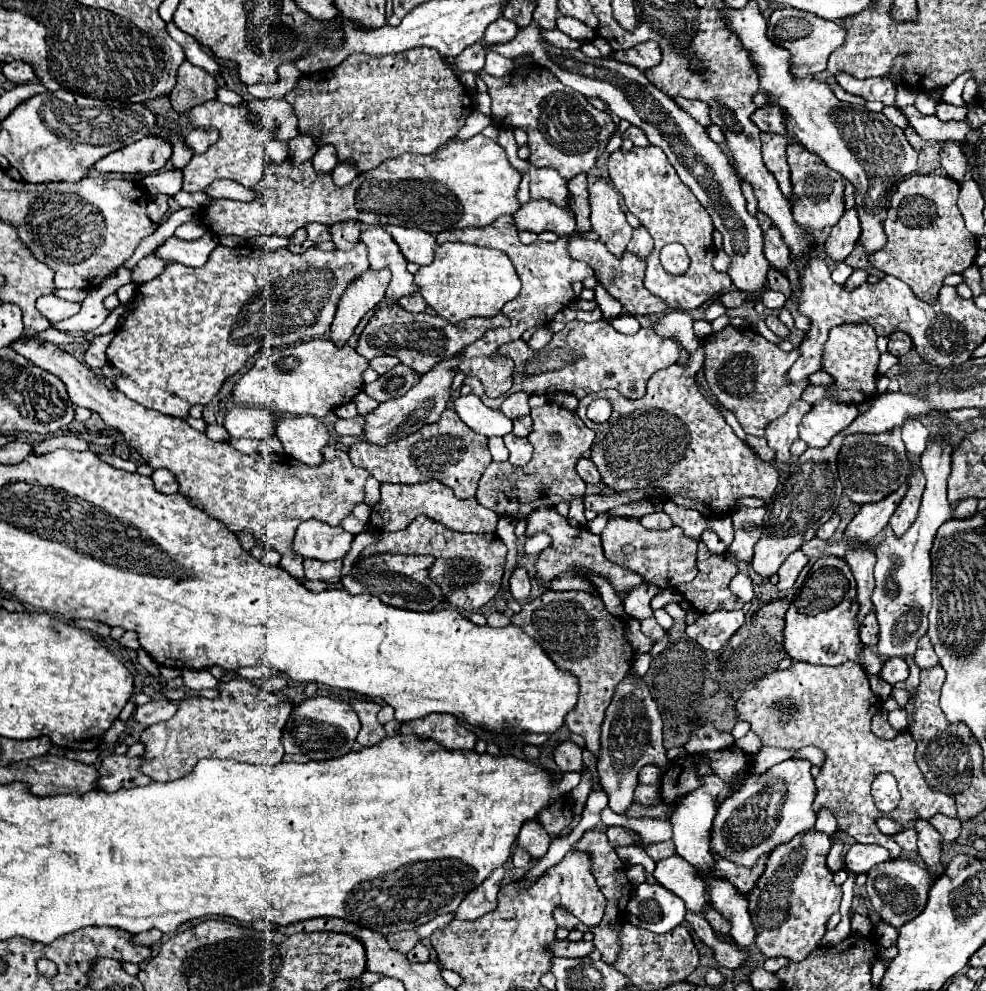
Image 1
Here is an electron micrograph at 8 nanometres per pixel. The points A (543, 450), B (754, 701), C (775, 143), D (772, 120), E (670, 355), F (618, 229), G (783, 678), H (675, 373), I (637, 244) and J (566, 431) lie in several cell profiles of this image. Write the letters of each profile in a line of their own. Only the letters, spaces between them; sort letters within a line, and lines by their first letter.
A J
B G
C
D
E
F
H
I

